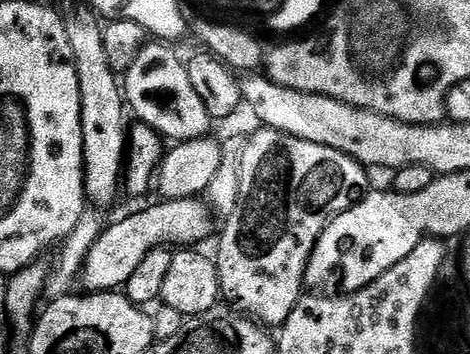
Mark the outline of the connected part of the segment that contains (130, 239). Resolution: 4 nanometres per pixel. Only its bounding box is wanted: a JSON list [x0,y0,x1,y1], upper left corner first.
[81,199,209,293]

